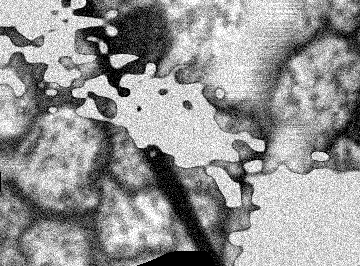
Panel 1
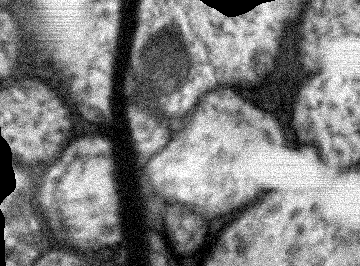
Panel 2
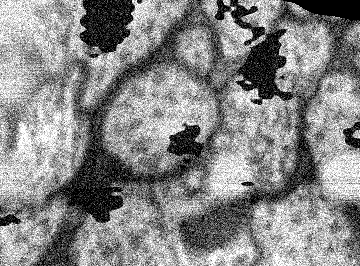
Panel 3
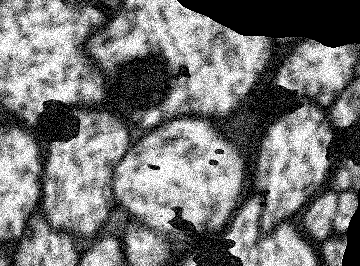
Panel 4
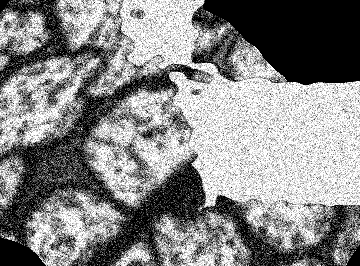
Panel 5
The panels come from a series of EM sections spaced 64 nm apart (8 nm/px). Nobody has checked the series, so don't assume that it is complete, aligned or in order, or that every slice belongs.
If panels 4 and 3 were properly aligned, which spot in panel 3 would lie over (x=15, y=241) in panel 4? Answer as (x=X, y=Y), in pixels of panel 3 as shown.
(x=329, y=70)

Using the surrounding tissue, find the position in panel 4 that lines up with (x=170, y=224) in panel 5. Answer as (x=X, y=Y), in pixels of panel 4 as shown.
(x=86, y=94)

